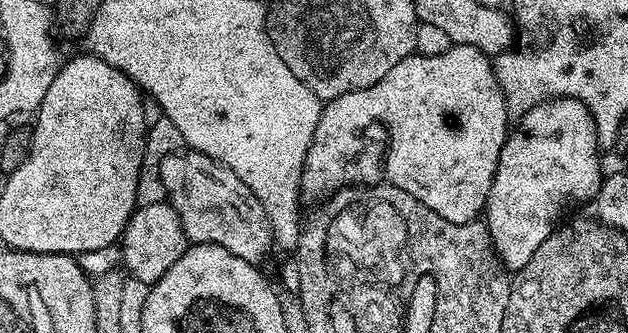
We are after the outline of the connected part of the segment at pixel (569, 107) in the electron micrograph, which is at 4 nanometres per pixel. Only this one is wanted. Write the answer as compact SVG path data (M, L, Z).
M548 99L529 109L516 127L503 143L485 208L495 253L511 273L533 261L539 239L549 230L557 210L594 200L605 178L599 172L599 132L580 99Z

